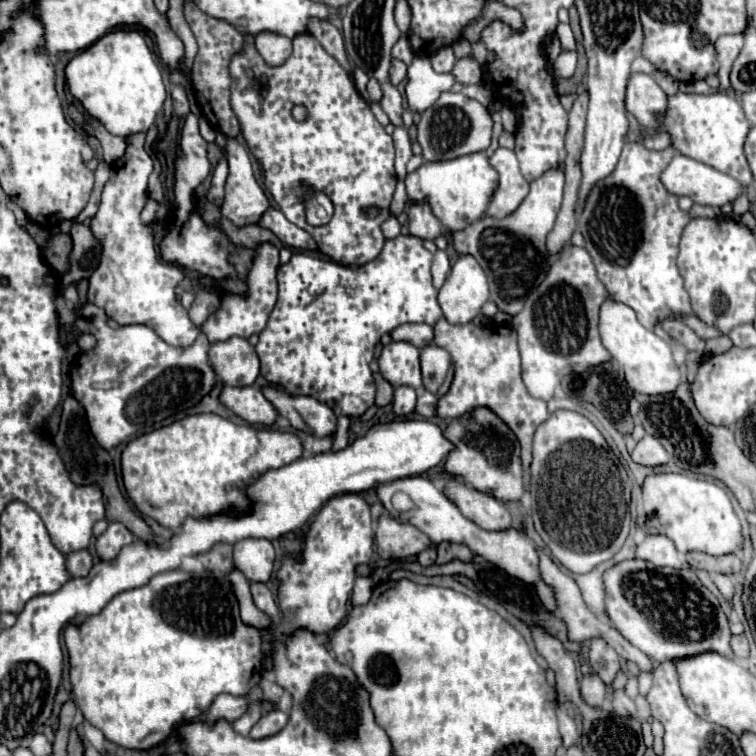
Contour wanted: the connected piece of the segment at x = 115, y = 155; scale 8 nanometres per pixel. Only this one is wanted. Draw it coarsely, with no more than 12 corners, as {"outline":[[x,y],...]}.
{"outline":[[88,116],[90,132],[100,140],[104,162],[118,160],[126,138],[112,136],[98,120]]}

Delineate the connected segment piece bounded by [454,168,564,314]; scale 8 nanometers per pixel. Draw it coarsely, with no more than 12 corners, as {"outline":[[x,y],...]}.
{"outline":[[564,172],[530,184],[516,212],[454,232],[488,276],[490,300],[518,314],[546,278],[546,236]]}

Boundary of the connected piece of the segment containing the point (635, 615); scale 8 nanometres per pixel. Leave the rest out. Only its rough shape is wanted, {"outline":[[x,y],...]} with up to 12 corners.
{"outline":[[688,570],[604,572],[612,626],[656,662],[734,658],[718,598]]}

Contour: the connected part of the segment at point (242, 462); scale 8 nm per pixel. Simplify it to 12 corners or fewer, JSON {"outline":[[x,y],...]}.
{"outline":[[194,414],[128,442],[144,516],[248,512],[244,486],[302,456],[294,434]]}

